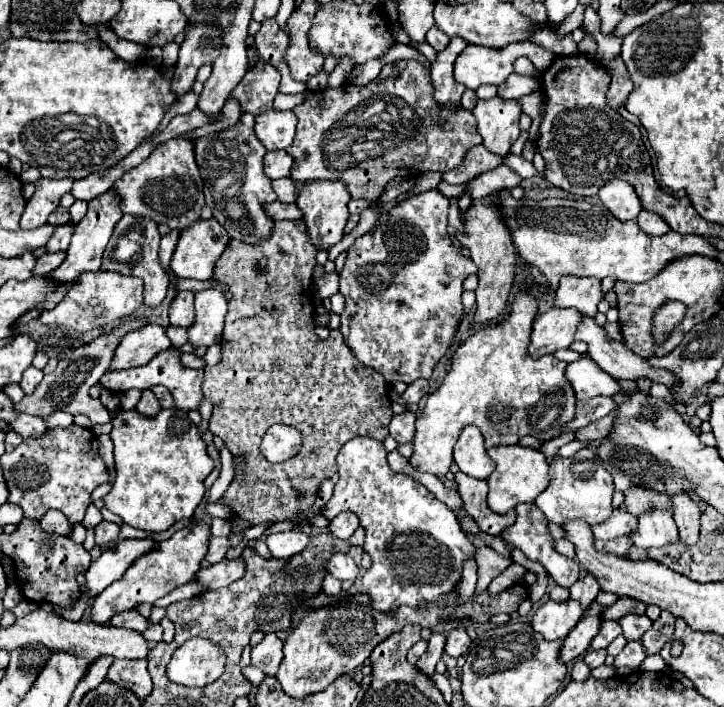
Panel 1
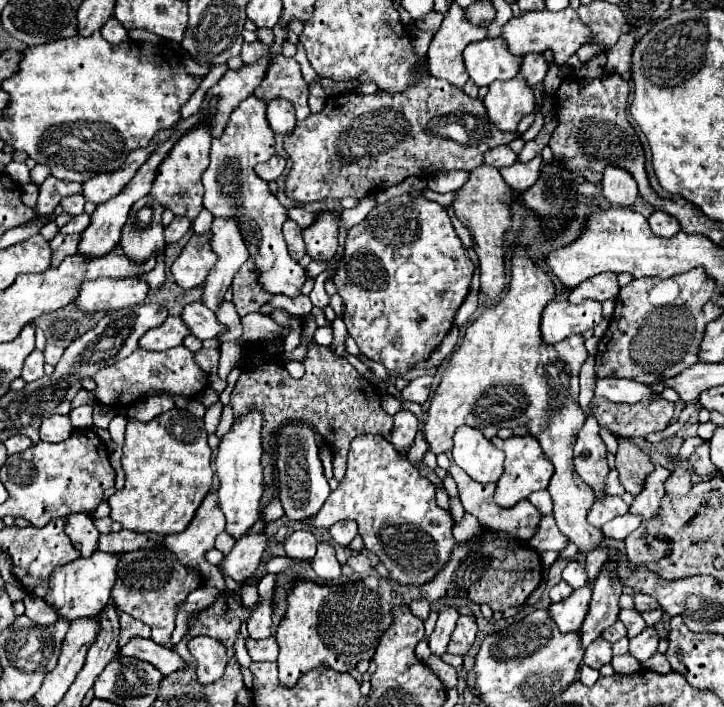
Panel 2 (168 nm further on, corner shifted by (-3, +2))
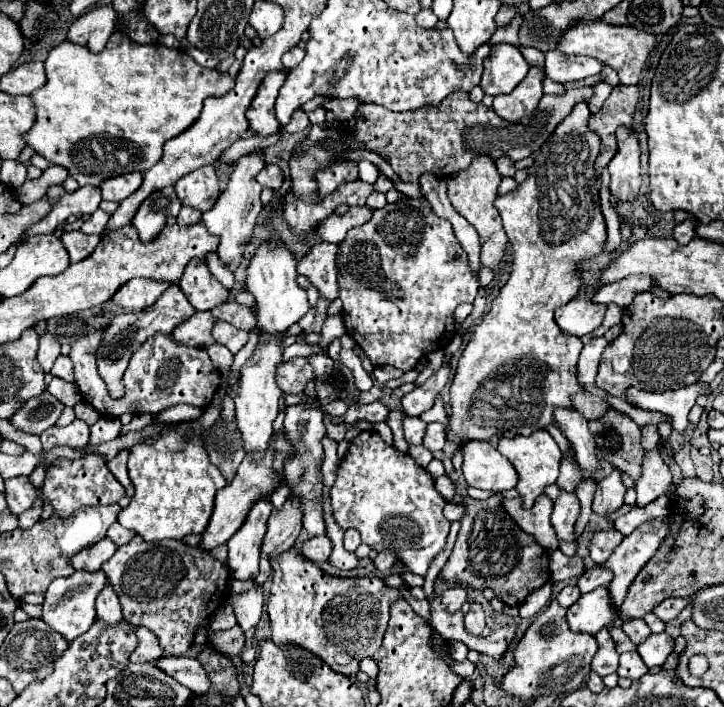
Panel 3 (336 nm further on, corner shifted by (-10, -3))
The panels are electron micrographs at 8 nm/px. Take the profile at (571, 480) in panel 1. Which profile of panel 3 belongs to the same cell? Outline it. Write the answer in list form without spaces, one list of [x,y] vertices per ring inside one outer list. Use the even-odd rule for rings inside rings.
[[[558,408],[554,410],[554,422],[576,450],[578,464],[594,474],[594,470],[600,468],[600,460],[596,458],[596,442],[588,430],[588,420],[574,408]]]

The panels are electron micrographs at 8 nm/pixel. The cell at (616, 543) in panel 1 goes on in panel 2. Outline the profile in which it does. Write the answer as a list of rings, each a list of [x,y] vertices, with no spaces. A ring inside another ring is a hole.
[[[631,513],[623,515],[623,517],[615,517],[613,521],[609,521],[607,525],[601,527],[603,535],[609,539],[617,539],[617,541],[625,541],[629,533],[633,533],[637,527],[641,525],[641,517],[635,517]]]

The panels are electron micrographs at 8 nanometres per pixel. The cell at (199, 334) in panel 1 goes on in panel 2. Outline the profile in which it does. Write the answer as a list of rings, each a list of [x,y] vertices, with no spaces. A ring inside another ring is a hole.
[[[215,217],[211,233],[213,233],[211,247],[215,249],[219,261],[209,271],[203,283],[203,305],[209,307],[213,313],[217,313],[219,305],[223,303],[225,291],[231,287],[231,281],[239,271],[239,267],[247,261],[249,251],[247,245],[243,243],[237,221]]]

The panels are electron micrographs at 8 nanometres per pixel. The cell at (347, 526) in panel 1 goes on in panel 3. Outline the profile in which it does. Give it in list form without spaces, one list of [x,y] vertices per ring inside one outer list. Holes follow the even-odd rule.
[[[346,530],[346,534],[344,534],[344,548],[348,552],[354,552],[358,546],[360,546],[360,534],[358,534],[358,530]]]

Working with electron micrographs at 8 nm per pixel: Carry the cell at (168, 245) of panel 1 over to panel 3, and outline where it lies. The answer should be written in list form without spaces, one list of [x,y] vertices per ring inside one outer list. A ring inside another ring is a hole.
[[[182,206],[176,218],[178,218],[178,224],[180,224],[180,226],[192,226],[192,224],[196,224],[196,222],[200,220],[200,216],[202,216],[200,210],[194,210],[194,208],[188,208],[188,206]]]

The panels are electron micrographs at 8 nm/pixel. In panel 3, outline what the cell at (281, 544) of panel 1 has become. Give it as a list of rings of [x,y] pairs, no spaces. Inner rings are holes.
[[[326,536],[310,538],[310,540],[304,542],[304,548],[302,548],[302,556],[316,562],[316,564],[328,560],[330,552],[332,552],[332,540],[326,538]]]

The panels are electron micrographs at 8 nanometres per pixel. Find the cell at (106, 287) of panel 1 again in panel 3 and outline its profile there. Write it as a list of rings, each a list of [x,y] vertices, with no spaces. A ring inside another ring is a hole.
[[[132,278],[128,280],[112,298],[120,308],[126,310],[146,310],[150,308],[158,296],[168,288],[170,284],[166,282],[156,282],[156,280],[144,280],[144,278]]]

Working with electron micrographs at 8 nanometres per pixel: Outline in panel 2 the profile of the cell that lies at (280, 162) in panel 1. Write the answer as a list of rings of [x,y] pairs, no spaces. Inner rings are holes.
[[[273,155],[267,163],[259,163],[259,165],[255,167],[255,173],[257,173],[261,179],[265,179],[265,181],[273,181],[273,179],[279,179],[279,177],[283,175],[285,165],[287,165],[287,161],[285,161],[283,157]]]

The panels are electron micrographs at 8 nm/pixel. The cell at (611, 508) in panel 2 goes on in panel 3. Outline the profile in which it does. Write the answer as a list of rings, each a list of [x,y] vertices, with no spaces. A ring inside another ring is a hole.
[[[612,470],[612,474],[600,480],[596,486],[592,510],[606,518],[608,514],[616,512],[624,504],[624,494],[626,494],[626,486],[622,482],[622,472]]]

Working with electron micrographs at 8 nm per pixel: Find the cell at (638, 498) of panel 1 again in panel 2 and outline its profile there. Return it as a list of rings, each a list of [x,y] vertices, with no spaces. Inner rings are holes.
[[[617,437],[617,439],[619,439],[619,451],[615,455],[617,457],[615,469],[619,471],[619,481],[627,493],[637,497],[637,493],[641,493],[647,477],[653,473],[655,465],[651,463],[649,455],[643,453],[641,449],[637,449],[633,443],[629,443],[623,437]]]

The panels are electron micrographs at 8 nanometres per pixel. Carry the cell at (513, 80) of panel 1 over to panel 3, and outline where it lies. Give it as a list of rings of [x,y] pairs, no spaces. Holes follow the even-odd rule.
[[[556,50],[546,52],[546,64],[544,72],[554,82],[566,84],[574,80],[584,80],[588,76],[598,74],[604,68],[602,62],[590,56],[570,56],[570,54],[558,54]]]

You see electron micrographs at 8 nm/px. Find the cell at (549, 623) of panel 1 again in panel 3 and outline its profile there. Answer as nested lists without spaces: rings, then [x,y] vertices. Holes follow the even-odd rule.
[[[606,586],[582,594],[578,602],[568,608],[568,624],[574,632],[596,634],[598,630],[610,626],[616,616],[618,612]]]

